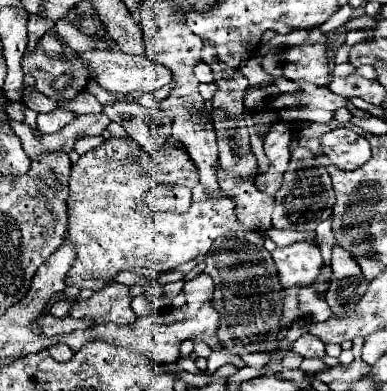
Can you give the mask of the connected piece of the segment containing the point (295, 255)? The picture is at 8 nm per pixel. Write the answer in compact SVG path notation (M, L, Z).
M294 242L290 246L278 246L272 252L282 288L306 286L316 280L322 268L322 256L316 244Z

